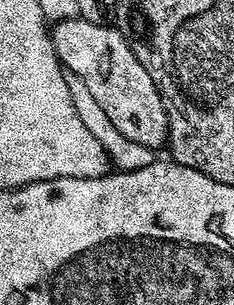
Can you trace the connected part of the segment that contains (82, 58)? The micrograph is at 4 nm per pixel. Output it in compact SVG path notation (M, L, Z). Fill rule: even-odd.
M79 18L57 23L50 32L56 56L69 73L86 82L86 90L90 90L90 95L98 101L98 106L102 106L106 118L114 122L114 130L118 130L118 134L130 138L130 142L138 142L138 146L146 146L153 150L163 149L168 142L168 111L164 108L160 87L156 85L154 78L150 78L143 59L138 52L136 56L135 50L128 45L127 38L112 27L111 23L95 24Z

